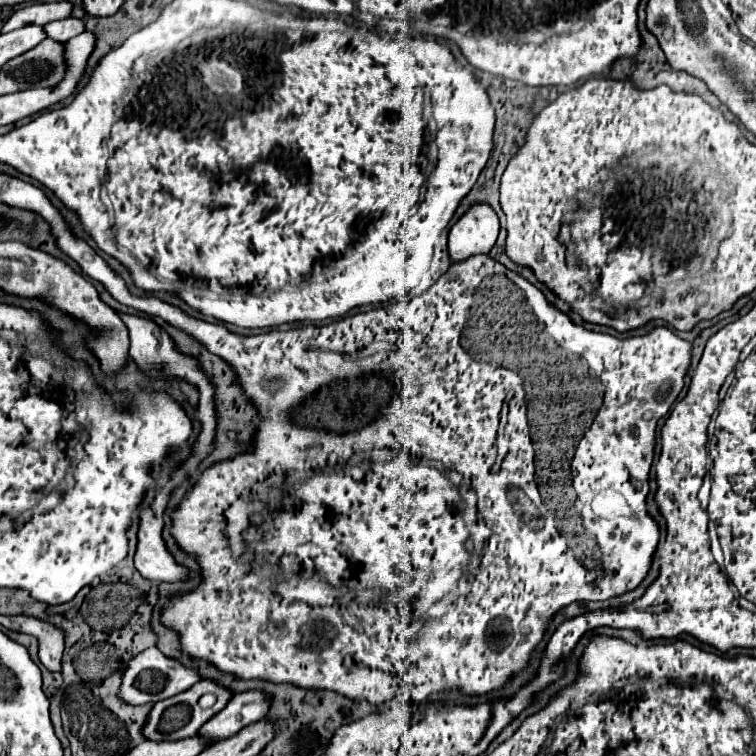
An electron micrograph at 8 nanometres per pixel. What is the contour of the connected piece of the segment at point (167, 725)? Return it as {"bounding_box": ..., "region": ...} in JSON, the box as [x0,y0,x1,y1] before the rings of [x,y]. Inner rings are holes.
{"bounding_box":[142,679,230,741],"region":[[[202,679],[198,683],[194,683],[190,689],[182,691],[180,695],[174,695],[174,697],[168,697],[164,701],[158,701],[154,703],[154,707],[150,709],[148,713],[148,719],[142,727],[142,735],[148,739],[148,741],[178,741],[178,739],[186,739],[186,737],[194,737],[198,733],[198,729],[212,717],[216,715],[226,703],[230,701],[230,693],[226,693],[226,689],[218,687],[218,683],[214,681],[208,681],[208,679]],[[204,693],[214,693],[216,695],[216,703],[208,709],[202,709],[198,705],[198,699],[204,695]]]}

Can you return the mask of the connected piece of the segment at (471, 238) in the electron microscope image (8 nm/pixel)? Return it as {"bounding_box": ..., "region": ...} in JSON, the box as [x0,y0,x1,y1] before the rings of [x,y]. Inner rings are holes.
{"bounding_box":[448,205,498,261],"region":[[[472,205],[450,229],[448,255],[452,261],[466,261],[472,255],[490,253],[498,239],[498,217],[488,205]]]}

